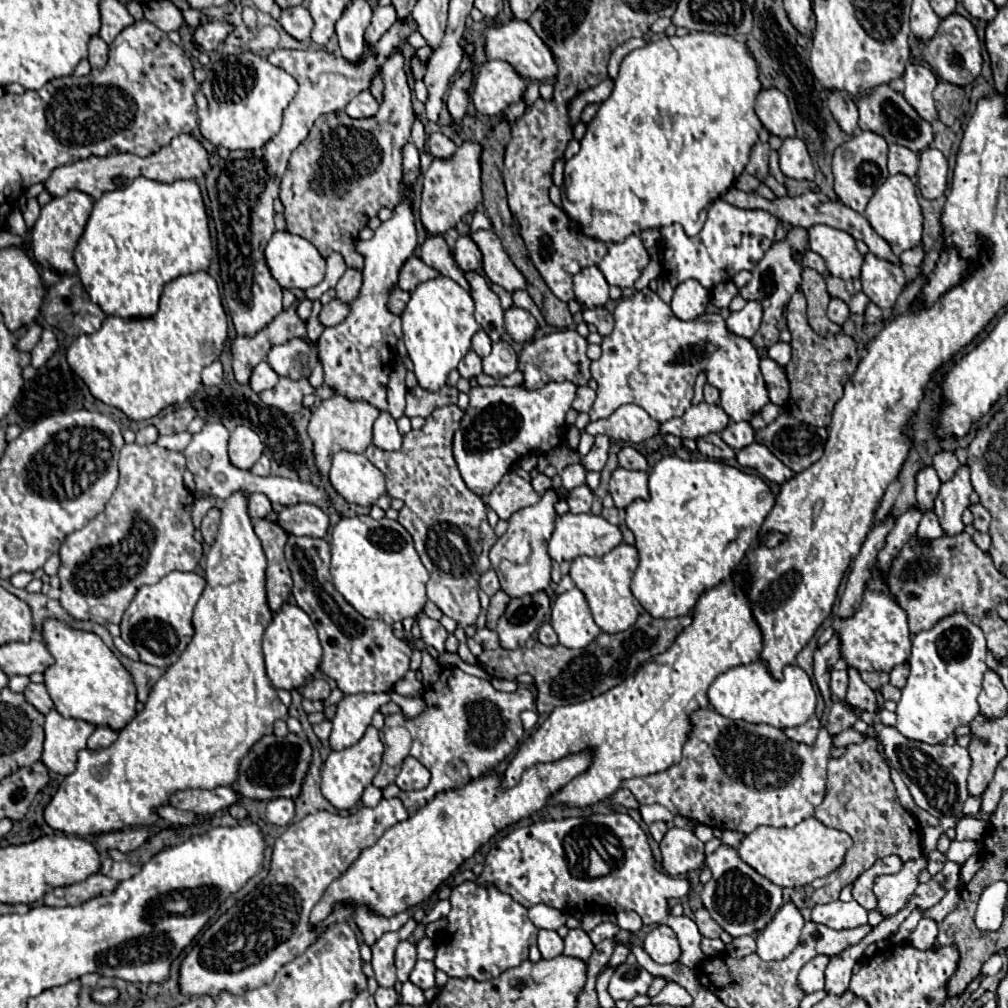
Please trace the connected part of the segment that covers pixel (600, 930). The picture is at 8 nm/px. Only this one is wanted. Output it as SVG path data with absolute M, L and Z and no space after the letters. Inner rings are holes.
M604 921L604 923L596 925L596 927L590 931L590 939L592 939L594 943L600 943L600 941L604 941L604 939L614 937L616 933L618 933L618 925L614 925L614 923L610 923L610 921Z

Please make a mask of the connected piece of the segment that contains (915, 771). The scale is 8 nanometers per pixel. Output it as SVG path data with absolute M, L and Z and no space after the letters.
M864 711L860 719L868 725L876 727L878 739L884 743L884 751L890 759L890 763L896 767L896 771L902 775L904 783L908 785L914 801L918 807L928 811L934 817L944 815L960 815L962 807L968 799L968 771L972 767L972 759L968 755L968 747L960 745L928 745L920 741L906 739L900 735L894 727L886 727L882 723L874 723L872 714Z

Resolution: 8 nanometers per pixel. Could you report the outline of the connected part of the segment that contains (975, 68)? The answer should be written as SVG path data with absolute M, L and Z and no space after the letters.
M958 13L944 17L932 39L918 41L918 39L910 37L910 51L912 51L914 59L924 61L932 69L936 69L936 73L940 75L942 81L948 81L954 85L970 85L980 75L982 55L980 55L980 41L978 41L976 29L966 17L962 17Z

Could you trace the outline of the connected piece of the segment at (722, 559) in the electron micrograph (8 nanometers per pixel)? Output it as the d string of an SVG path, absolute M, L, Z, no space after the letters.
M664 457L656 463L650 471L648 489L648 501L632 501L632 505L626 507L626 525L634 533L634 547L640 559L630 589L644 611L656 619L690 615L698 597L726 579L738 567L752 541L758 539L760 527L774 505L774 497L758 475L742 473L720 461L682 461L678 457Z

